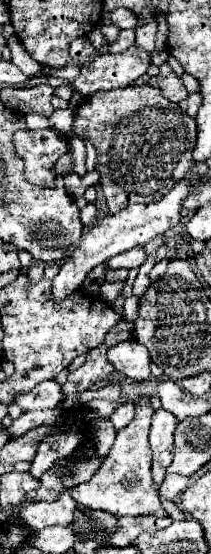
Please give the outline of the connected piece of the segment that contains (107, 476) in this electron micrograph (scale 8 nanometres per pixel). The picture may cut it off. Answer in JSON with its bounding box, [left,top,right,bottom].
[72,395,166,517]

